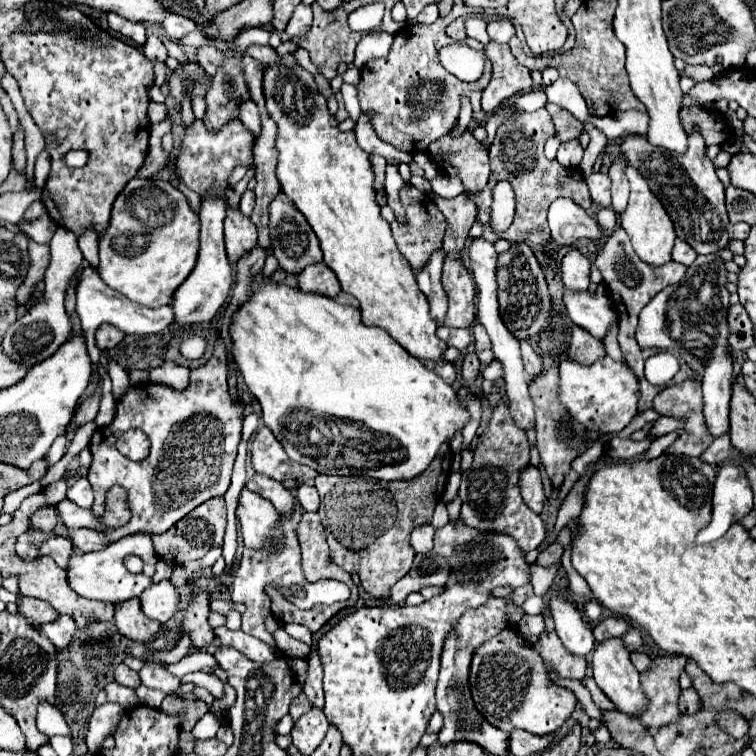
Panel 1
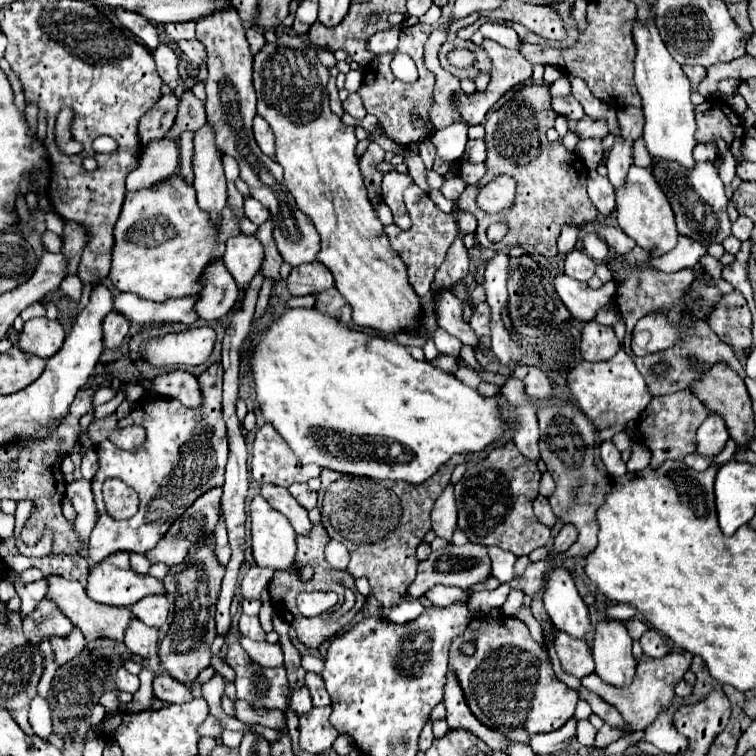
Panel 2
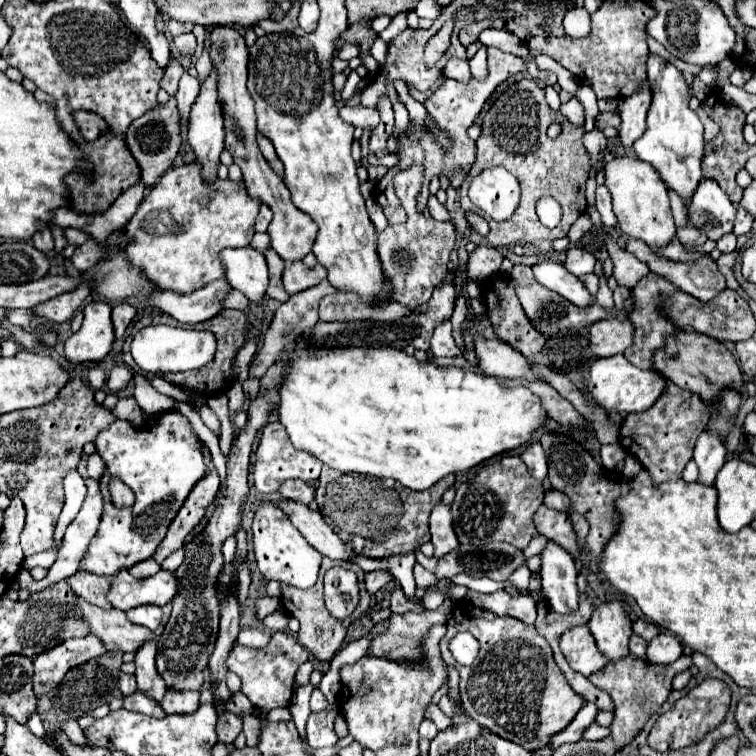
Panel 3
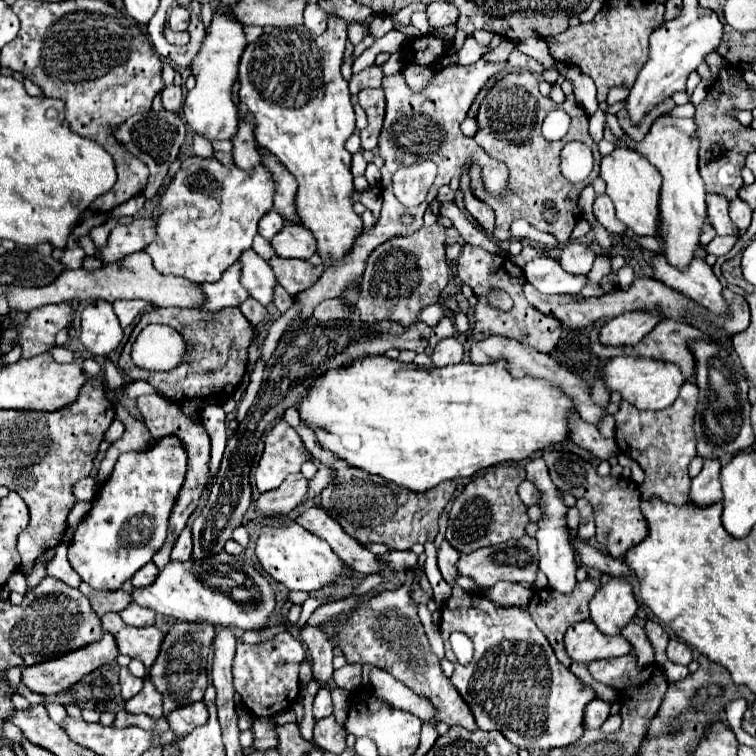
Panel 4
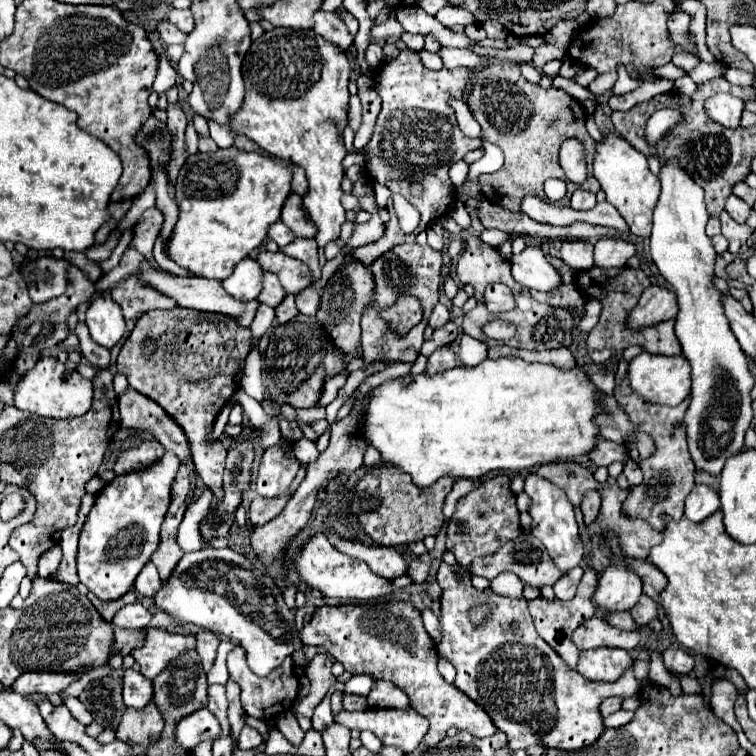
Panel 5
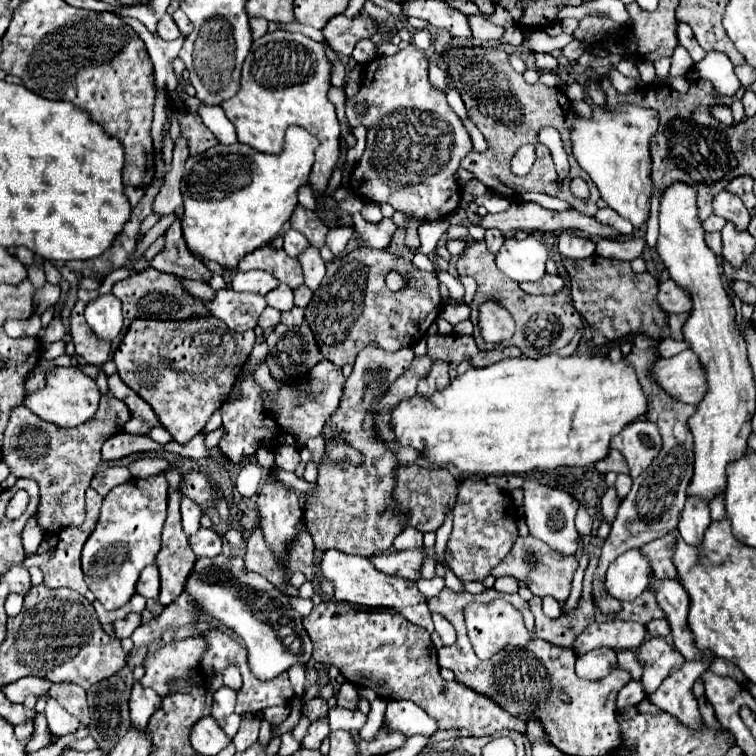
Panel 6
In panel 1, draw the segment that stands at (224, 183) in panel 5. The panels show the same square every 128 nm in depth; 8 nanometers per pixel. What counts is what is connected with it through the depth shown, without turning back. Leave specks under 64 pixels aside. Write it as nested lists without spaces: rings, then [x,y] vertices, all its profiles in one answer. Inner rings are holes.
[[[132,178],[116,198],[110,226],[106,234],[100,238],[98,246],[100,246],[98,274],[110,288],[122,292],[132,302],[138,302],[150,308],[164,306],[174,298],[176,288],[194,270],[198,250],[200,250],[200,220],[196,212],[190,208],[188,198],[172,182],[164,182],[160,178],[156,180]]]

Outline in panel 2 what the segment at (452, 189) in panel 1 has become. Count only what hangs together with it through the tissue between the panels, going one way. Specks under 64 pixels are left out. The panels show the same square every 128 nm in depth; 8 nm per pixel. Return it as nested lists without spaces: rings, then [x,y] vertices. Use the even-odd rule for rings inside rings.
[[[458,176],[454,180],[444,180],[444,186],[442,186],[442,194],[449,200],[456,202],[462,192],[464,192],[467,184]]]

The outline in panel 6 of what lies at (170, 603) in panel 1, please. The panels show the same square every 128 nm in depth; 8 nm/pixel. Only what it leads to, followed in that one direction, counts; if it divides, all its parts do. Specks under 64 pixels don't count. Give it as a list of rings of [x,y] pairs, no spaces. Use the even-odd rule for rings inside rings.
[[[128,614],[126,618],[122,618],[122,620],[116,620],[116,622],[112,624],[116,640],[130,638],[130,636],[132,636],[132,632],[134,632],[134,630],[140,626],[140,622],[142,622],[140,614]]]

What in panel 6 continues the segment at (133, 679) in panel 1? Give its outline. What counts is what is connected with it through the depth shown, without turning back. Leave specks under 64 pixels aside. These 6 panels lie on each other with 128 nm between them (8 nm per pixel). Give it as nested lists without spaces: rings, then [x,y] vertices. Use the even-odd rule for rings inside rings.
[[[140,682],[134,684],[132,696],[130,696],[130,716],[132,724],[138,732],[142,732],[150,720],[150,716],[162,706],[162,698],[156,696],[150,688],[144,688]]]

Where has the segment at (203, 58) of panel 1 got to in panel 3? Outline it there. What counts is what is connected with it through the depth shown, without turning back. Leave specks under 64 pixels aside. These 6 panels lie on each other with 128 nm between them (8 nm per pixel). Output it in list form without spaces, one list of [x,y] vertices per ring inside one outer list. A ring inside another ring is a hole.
[[[180,34],[174,38],[174,46],[182,56],[192,56],[196,50],[196,38],[194,34]]]

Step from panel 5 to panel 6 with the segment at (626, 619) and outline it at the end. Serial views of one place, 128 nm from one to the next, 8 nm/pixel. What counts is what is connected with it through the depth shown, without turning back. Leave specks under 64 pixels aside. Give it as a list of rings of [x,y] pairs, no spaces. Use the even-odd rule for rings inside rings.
[[[636,334],[634,338],[634,348],[632,352],[626,356],[626,360],[636,368],[638,380],[644,388],[644,392],[650,396],[650,406],[646,412],[646,420],[652,420],[654,424],[658,424],[664,446],[660,450],[660,454],[654,458],[654,462],[650,464],[648,470],[644,470],[634,482],[632,482],[632,490],[630,494],[620,502],[620,510],[616,520],[612,522],[612,532],[606,538],[604,546],[602,546],[602,556],[600,556],[600,564],[594,572],[594,598],[596,604],[600,606],[602,612],[614,614],[620,610],[620,602],[616,598],[612,598],[604,586],[604,576],[606,570],[610,566],[612,560],[616,560],[622,552],[626,552],[628,548],[638,548],[644,546],[646,542],[652,542],[656,538],[666,536],[668,532],[676,530],[676,524],[680,520],[684,502],[686,502],[686,488],[692,480],[692,464],[694,464],[694,446],[692,432],[688,425],[688,418],[696,412],[696,406],[692,404],[684,404],[674,400],[662,386],[658,386],[656,382],[652,382],[650,378],[650,368],[652,364],[660,358],[656,354],[656,346],[658,340],[646,336],[646,334]]]

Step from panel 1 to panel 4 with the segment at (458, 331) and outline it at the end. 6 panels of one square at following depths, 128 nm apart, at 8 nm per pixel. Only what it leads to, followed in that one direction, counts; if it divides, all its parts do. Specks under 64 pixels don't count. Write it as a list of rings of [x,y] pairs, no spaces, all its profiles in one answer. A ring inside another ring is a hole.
[[[446,338],[446,340],[440,340],[438,346],[434,348],[432,366],[442,368],[448,364],[458,364],[458,362],[462,362],[462,356],[464,356],[464,348],[462,348],[460,340],[458,338]]]

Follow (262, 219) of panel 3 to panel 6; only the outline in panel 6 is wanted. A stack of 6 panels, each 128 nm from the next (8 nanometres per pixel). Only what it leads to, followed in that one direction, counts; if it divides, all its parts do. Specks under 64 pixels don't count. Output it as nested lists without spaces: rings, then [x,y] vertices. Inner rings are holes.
[[[290,228],[290,230],[284,232],[284,250],[286,250],[288,256],[296,258],[296,256],[298,256],[302,250],[306,250],[308,246],[310,246],[310,242],[308,242],[298,230]]]

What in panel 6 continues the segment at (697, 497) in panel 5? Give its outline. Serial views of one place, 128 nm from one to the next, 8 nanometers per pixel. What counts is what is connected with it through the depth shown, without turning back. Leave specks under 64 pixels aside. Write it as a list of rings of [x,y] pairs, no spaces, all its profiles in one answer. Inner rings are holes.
[[[688,498],[682,518],[678,522],[678,534],[680,538],[690,546],[700,546],[706,528],[710,526],[710,508],[696,498]]]

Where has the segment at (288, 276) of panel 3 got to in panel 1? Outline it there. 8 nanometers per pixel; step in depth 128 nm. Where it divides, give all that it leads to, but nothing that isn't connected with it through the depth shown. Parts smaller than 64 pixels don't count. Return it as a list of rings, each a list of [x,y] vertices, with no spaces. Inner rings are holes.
[[[322,262],[306,266],[298,274],[298,288],[302,292],[312,292],[312,294],[328,296],[328,298],[334,298],[340,292],[340,284],[338,284],[336,274]]]

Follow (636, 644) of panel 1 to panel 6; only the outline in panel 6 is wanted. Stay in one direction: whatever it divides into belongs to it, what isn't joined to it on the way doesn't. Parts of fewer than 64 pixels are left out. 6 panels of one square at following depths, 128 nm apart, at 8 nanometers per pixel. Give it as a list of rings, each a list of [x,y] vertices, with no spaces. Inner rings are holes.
[[[708,660],[686,662],[684,668],[680,668],[680,672],[672,672],[672,676],[668,676],[668,680],[664,680],[660,688],[648,696],[648,700],[656,704],[660,710],[672,714],[678,722],[682,722],[690,730],[698,732],[704,720],[700,716],[698,702],[692,694],[692,684],[708,668],[710,668]]]

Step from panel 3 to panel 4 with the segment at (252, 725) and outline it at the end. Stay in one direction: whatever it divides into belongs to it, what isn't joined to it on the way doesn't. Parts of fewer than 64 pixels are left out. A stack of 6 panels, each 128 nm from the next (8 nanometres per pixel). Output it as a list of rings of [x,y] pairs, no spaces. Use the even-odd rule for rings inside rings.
[[[255,718],[252,732],[256,736],[254,740],[254,748],[256,750],[268,750],[268,748],[276,748],[278,744],[276,725],[273,719]]]

